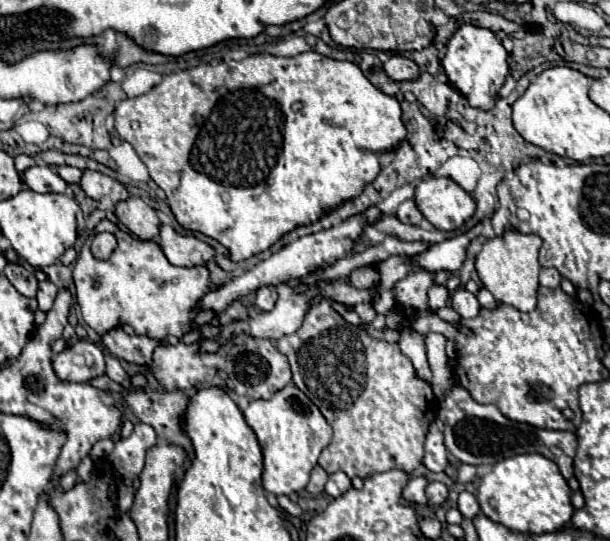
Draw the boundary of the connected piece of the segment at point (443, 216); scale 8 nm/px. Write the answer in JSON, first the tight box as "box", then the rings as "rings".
{"box":[416,178,476,230],"rings":[[[428,178],[416,184],[416,206],[438,230],[458,230],[472,218],[476,202],[450,178]]]}

